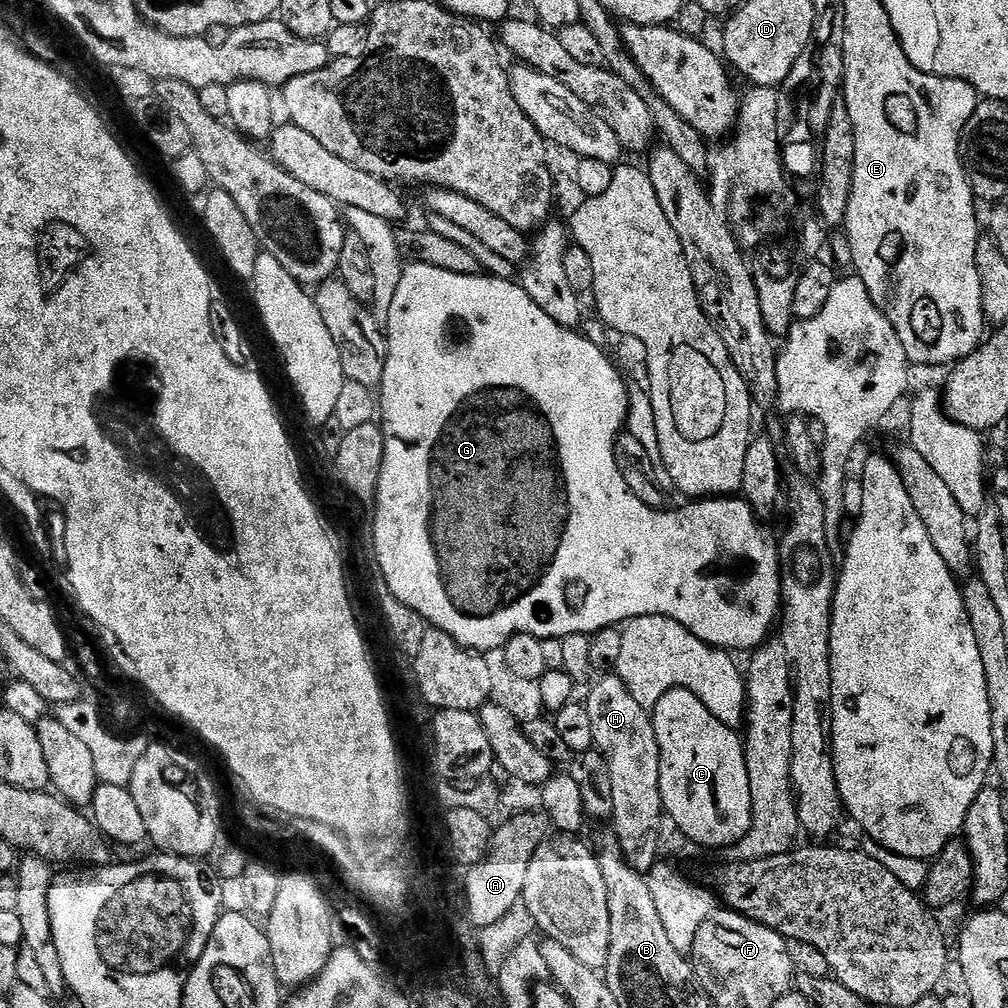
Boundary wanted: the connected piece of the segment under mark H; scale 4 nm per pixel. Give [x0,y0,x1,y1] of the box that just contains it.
[584,674,664,874]

